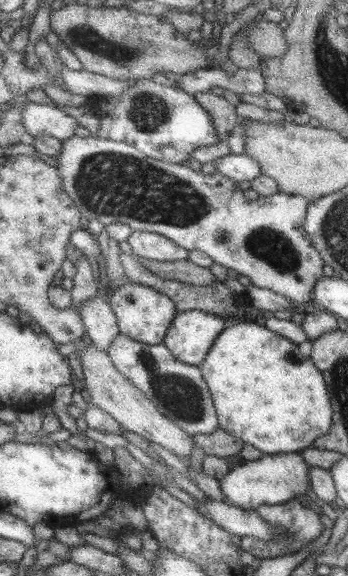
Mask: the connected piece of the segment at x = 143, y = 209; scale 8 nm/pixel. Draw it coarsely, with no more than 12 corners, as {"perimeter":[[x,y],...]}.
{"perimeter":[[73,135],[81,217],[165,237],[293,304],[324,263],[309,201]]}

